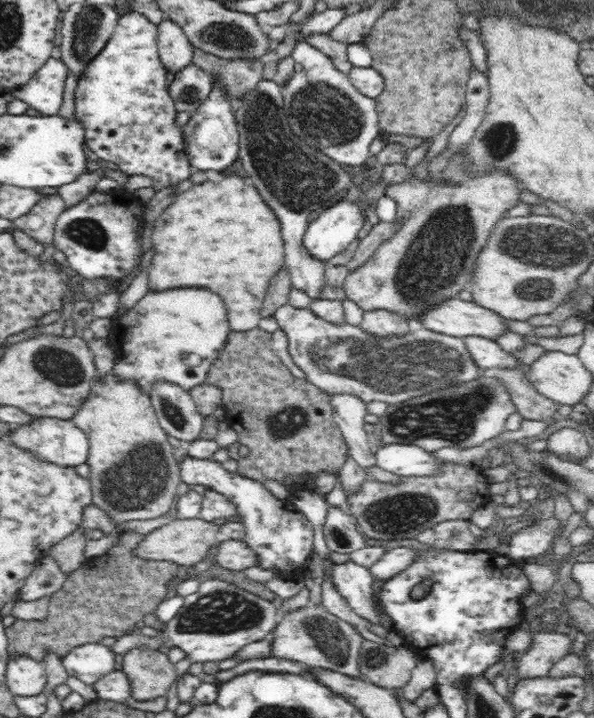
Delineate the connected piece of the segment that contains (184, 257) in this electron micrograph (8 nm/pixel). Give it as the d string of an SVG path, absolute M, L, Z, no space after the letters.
M226 175L220 184L205 181L192 185L190 190L177 194L152 228L154 258L148 266L150 290L170 290L172 286L208 286L224 298L231 330L249 331L262 320L261 306L270 278L284 268L284 240L280 236L280 222L264 204L258 190L248 186L242 177Z

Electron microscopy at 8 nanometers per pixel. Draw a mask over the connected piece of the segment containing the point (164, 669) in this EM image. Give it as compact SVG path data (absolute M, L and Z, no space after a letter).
M136 647L125 651L122 669L132 685L132 698L152 700L166 696L177 678L176 666L158 649Z

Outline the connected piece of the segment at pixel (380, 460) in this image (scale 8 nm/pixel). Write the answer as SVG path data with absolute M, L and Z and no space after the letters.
M382 444L375 459L377 466L400 477L432 476L441 471L444 463L432 453L413 444Z

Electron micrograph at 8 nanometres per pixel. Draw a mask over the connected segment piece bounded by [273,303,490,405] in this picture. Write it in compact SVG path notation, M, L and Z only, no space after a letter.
M286 303L281 306L273 317L277 320L279 328L285 332L289 346L288 353L300 370L304 372L306 383L318 387L329 396L347 392L361 398L366 404L377 400L387 405L400 404L417 395L432 394L434 390L449 386L454 382L468 382L490 373L480 369L470 352L466 350L465 342L456 337L446 337L444 334L434 333L424 328L413 329L406 337L394 340L380 340L376 336L362 330L360 326L342 323L334 325L319 316L309 308L296 308Z

